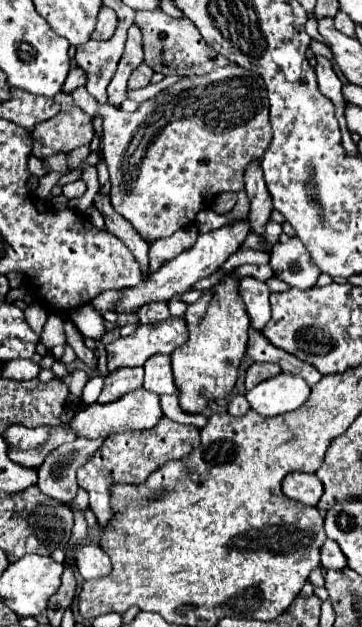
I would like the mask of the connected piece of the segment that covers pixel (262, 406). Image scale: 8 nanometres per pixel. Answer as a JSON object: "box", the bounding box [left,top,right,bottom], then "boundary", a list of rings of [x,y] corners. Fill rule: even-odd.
{"box":[245,374,309,416],"boundary":[[[277,374],[245,394],[251,410],[261,416],[279,416],[297,410],[309,398],[309,386],[301,376]]]}

